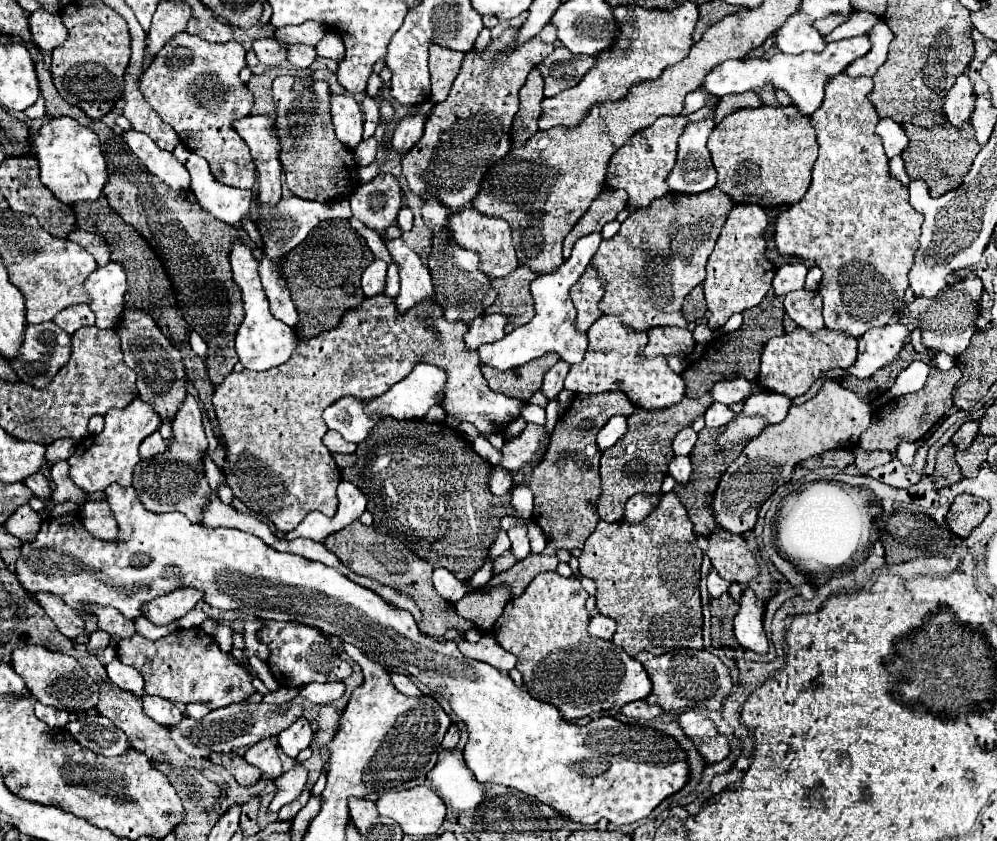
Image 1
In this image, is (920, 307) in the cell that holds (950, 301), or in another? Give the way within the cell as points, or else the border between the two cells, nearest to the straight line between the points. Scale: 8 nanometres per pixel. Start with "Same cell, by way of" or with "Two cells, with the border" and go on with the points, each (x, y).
Same cell, by way of (935, 302)

